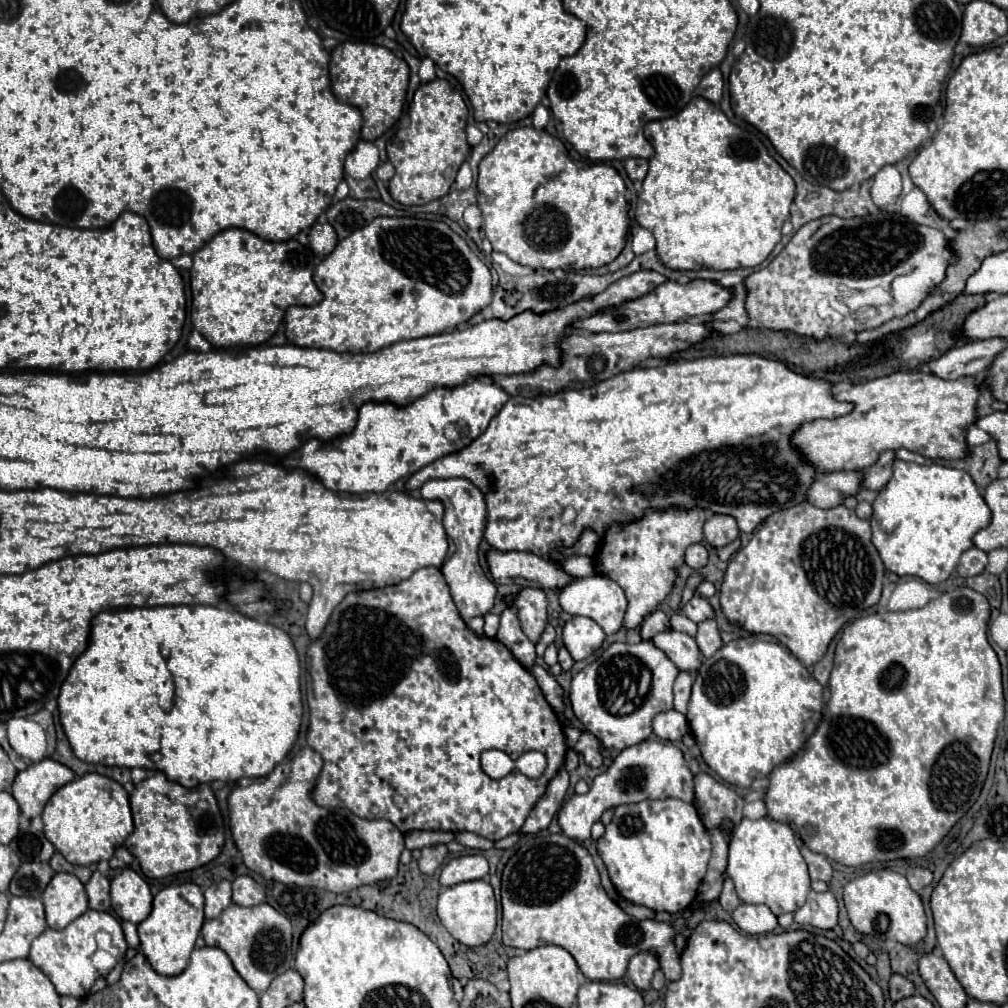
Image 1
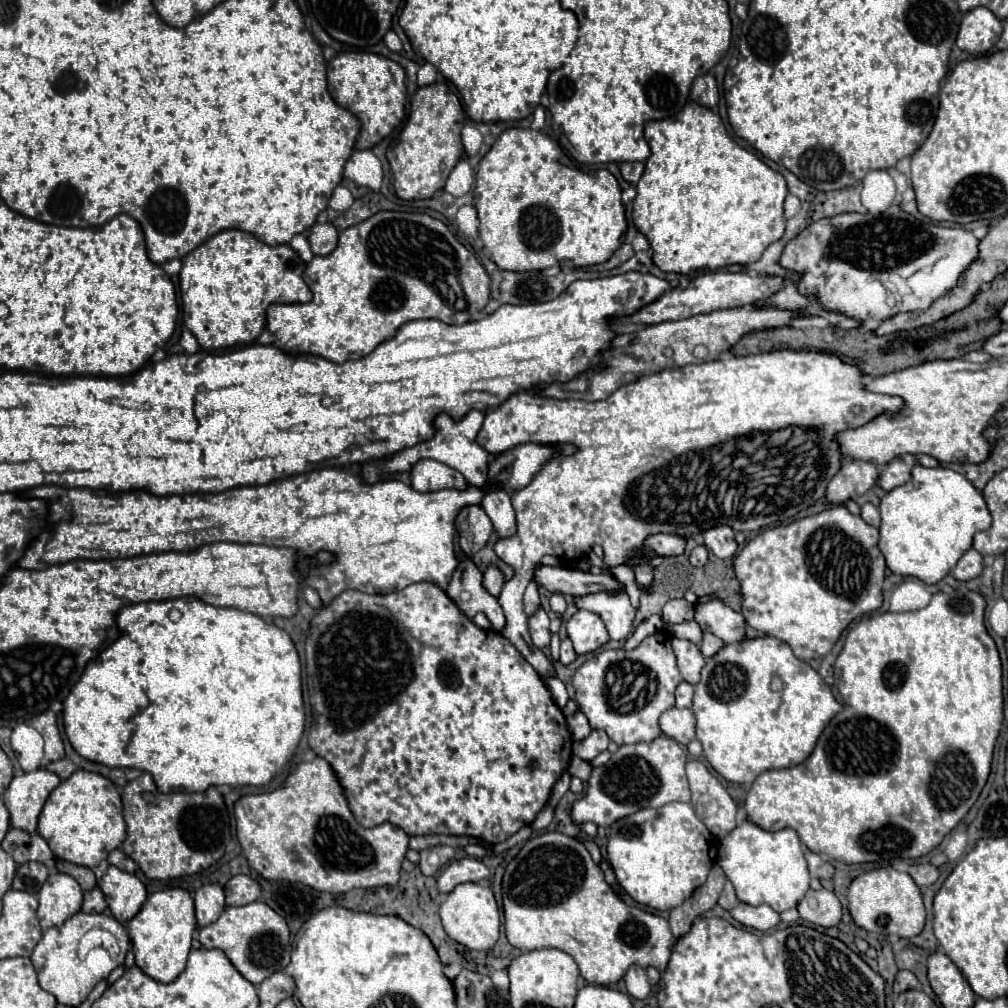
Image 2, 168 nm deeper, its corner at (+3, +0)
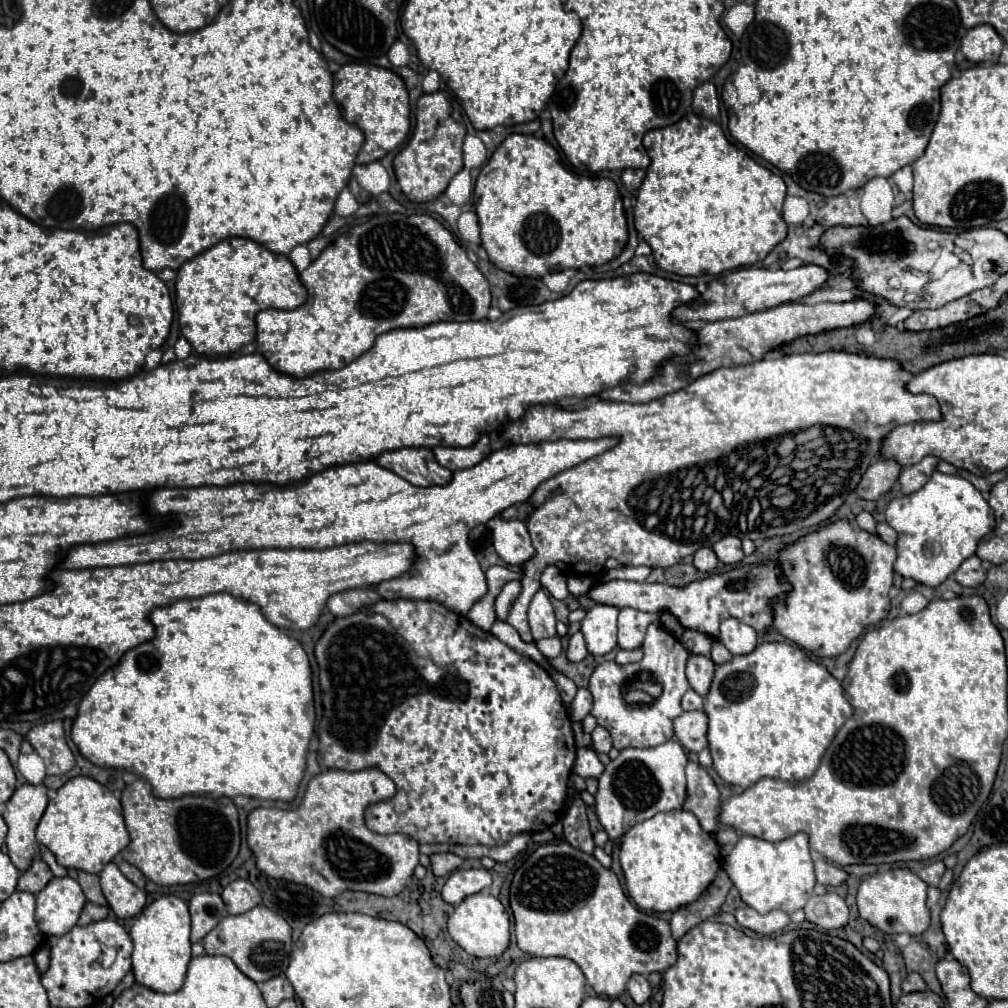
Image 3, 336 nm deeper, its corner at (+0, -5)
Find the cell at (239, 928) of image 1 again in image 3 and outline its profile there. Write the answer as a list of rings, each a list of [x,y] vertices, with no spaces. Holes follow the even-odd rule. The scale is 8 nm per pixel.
[[[256,905],[254,909],[250,909],[242,915],[224,917],[216,925],[216,929],[212,929],[204,937],[202,945],[208,955],[230,957],[244,975],[248,975],[252,981],[260,983],[260,981],[272,979],[276,975],[284,975],[284,971],[288,969],[290,953],[292,953],[292,927],[278,913],[270,911],[264,905]]]

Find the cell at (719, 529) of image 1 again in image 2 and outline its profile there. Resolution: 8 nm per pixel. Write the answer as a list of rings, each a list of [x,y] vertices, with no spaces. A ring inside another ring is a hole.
[[[721,524],[717,528],[709,528],[705,534],[705,546],[717,556],[717,558],[733,558],[737,552],[735,532],[727,524]]]

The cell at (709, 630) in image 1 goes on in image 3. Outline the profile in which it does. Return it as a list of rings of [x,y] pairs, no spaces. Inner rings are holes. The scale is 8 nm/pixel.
[[[716,639],[714,645],[712,645],[712,655],[710,655],[710,657],[712,657],[712,661],[714,661],[716,665],[724,665],[724,663],[728,663],[734,655]]]

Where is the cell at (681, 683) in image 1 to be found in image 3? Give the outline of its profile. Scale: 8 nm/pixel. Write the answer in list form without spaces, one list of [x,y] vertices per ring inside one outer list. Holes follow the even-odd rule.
[[[688,689],[682,697],[682,709],[684,711],[694,711],[694,709],[702,709],[702,697],[694,691],[694,689]]]

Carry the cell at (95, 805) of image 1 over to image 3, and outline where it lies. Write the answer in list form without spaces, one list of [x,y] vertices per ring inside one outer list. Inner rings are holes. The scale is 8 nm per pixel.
[[[72,777],[48,803],[38,827],[36,841],[46,845],[62,867],[100,873],[128,843],[128,831],[122,817],[120,799],[90,777]]]

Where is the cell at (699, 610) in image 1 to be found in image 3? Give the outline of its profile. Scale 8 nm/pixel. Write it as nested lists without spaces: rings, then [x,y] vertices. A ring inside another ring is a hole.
[[[738,619],[722,621],[718,639],[726,645],[726,649],[732,655],[748,655],[756,649],[756,643],[758,643],[756,631]]]

